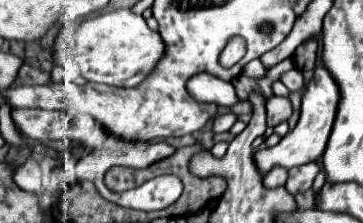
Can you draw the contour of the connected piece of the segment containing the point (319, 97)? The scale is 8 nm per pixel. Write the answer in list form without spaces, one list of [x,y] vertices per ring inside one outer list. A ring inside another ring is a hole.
[[[317,66],[313,80],[307,84],[307,88],[303,92],[301,116],[299,116],[297,126],[289,134],[285,134],[279,140],[277,146],[261,148],[261,150],[257,150],[253,154],[253,160],[255,160],[255,166],[259,168],[259,172],[265,176],[275,166],[281,166],[281,168],[289,170],[293,166],[301,166],[301,164],[317,160],[323,154],[323,150],[325,150],[325,144],[327,144],[327,138],[329,138],[329,132],[331,132],[331,126],[333,126],[333,120],[335,120],[337,102],[339,102],[339,88],[337,88],[335,80],[331,78],[331,74],[323,66]]]

